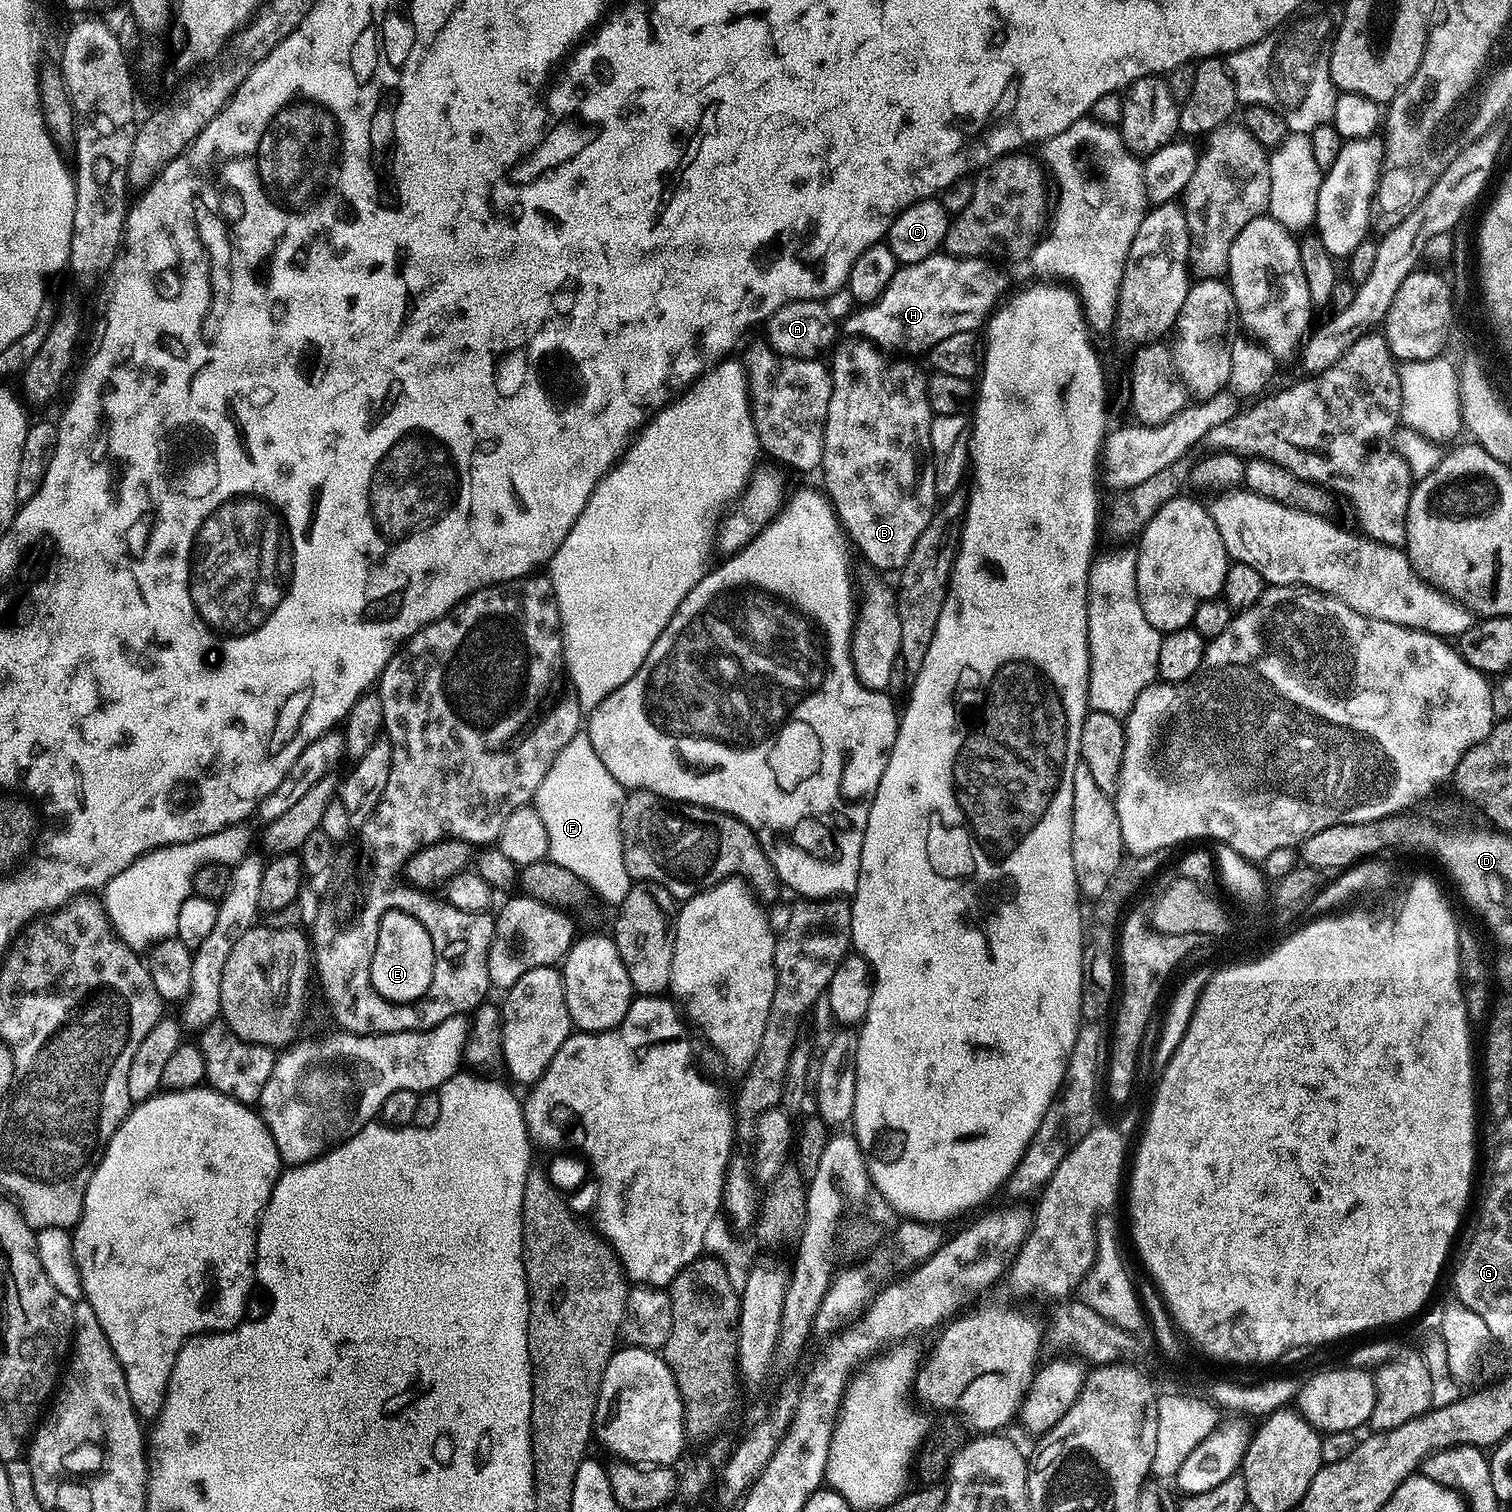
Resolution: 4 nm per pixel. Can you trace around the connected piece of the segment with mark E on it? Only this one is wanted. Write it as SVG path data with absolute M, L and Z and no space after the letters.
M407 909L388 910L381 918L371 960L371 984L377 994L392 1004L416 1003L429 990L433 964L433 943L423 921Z

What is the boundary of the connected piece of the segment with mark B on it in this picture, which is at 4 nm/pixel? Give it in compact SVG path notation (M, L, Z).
M859 338L841 339L831 349L831 356L832 393L824 423L824 453L820 463L824 472L822 488L855 551L860 551L874 567L895 573L910 558L926 526L933 523L938 501L930 442L934 413L928 401L926 376L908 361L911 359L885 354L875 344Z

